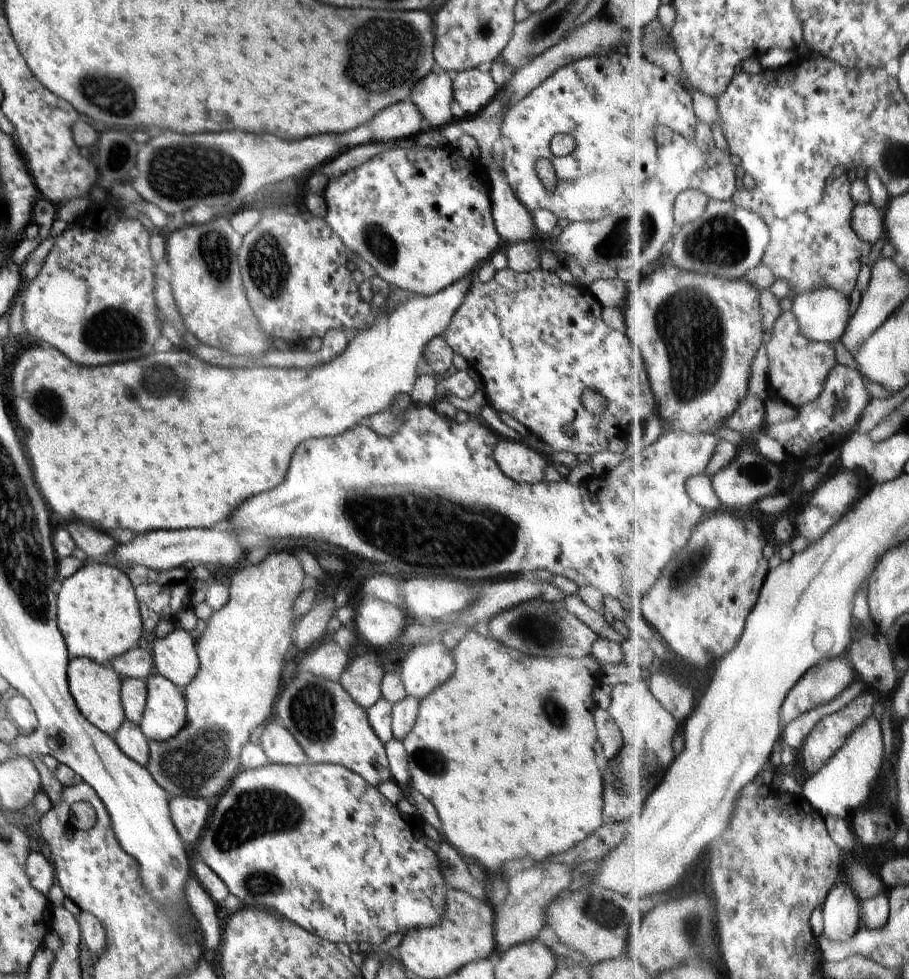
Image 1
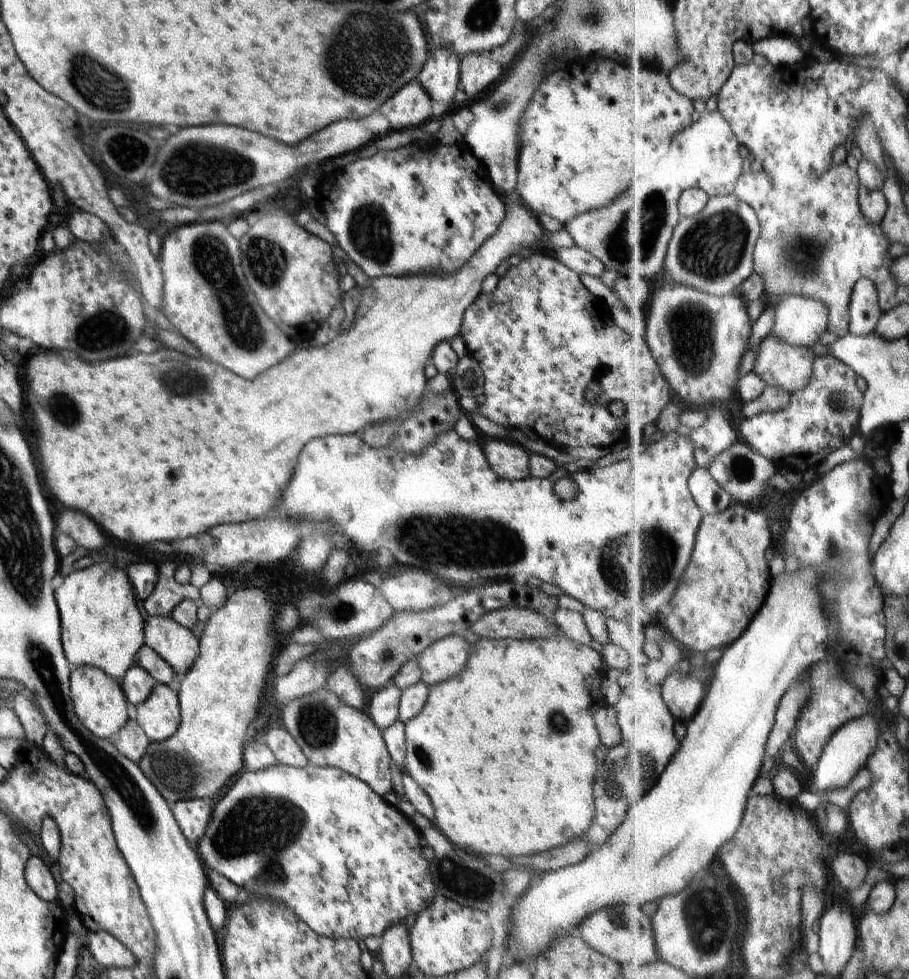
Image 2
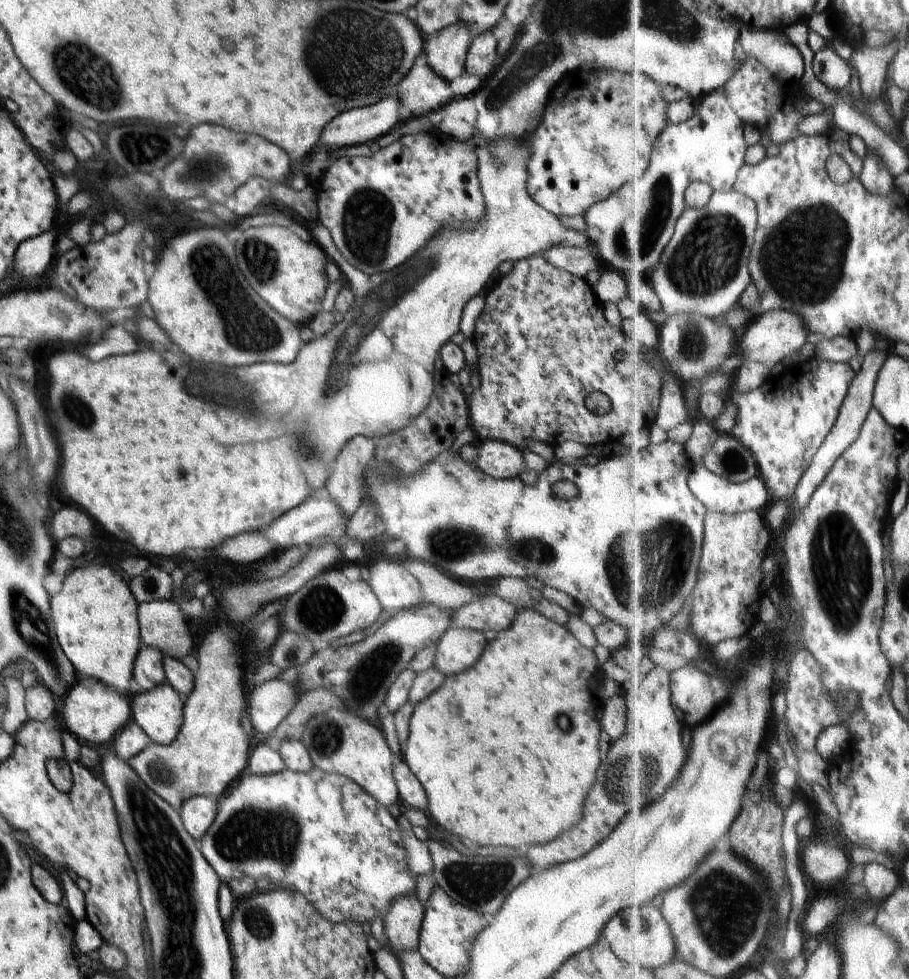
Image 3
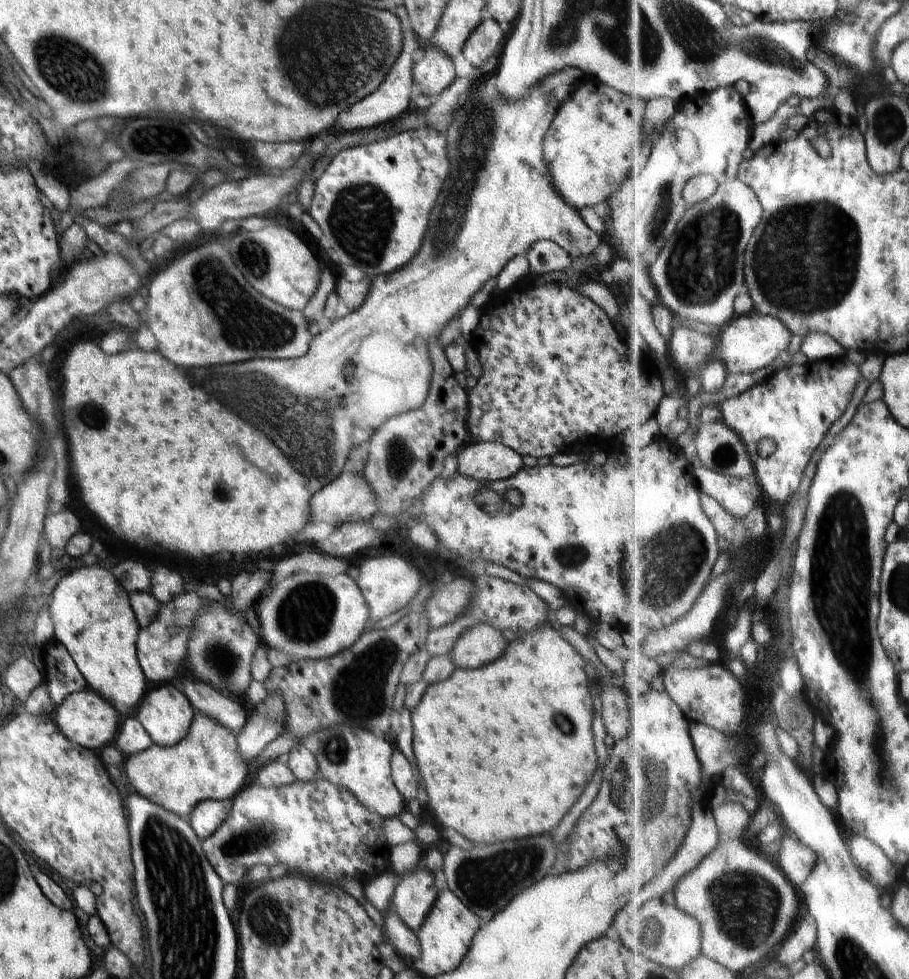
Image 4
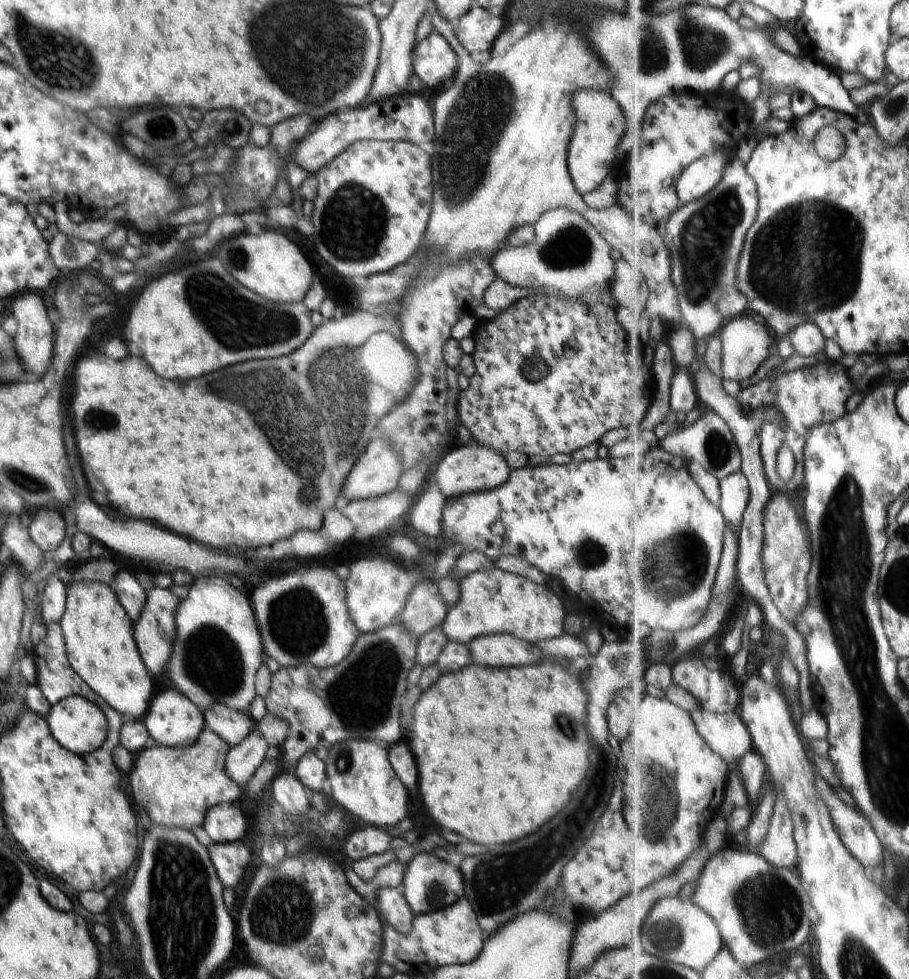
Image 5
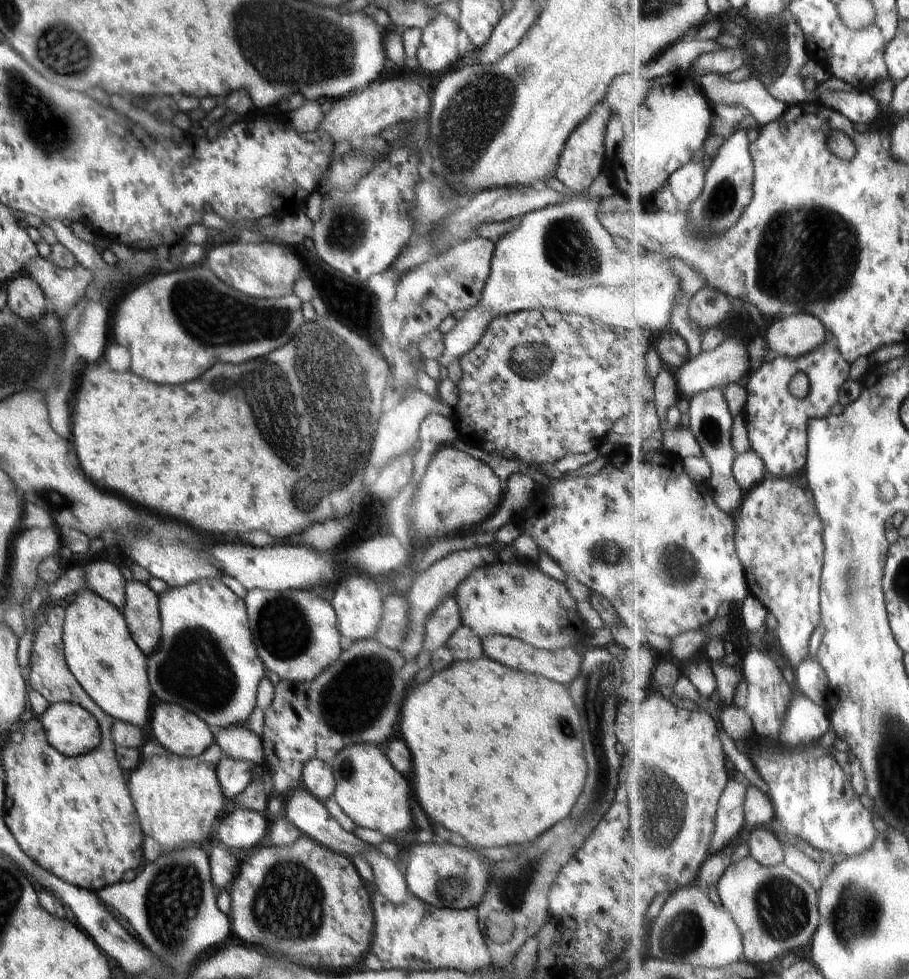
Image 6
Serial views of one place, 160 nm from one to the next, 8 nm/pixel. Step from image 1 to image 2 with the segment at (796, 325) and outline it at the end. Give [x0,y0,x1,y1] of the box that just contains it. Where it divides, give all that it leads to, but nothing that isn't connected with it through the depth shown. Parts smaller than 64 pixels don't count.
[754,332,818,394]

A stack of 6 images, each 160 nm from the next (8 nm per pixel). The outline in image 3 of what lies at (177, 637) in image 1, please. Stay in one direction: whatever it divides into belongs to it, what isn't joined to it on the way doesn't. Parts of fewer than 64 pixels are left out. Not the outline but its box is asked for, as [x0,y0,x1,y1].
[137,601,194,661]

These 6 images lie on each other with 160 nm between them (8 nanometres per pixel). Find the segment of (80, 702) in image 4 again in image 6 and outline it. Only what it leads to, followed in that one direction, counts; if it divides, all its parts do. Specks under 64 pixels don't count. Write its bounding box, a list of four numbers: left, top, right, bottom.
[39,703,101,756]

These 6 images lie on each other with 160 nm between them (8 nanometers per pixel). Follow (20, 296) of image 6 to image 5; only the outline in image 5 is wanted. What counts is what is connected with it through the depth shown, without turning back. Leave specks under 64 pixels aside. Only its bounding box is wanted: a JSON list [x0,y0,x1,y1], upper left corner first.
[11,294,55,379]

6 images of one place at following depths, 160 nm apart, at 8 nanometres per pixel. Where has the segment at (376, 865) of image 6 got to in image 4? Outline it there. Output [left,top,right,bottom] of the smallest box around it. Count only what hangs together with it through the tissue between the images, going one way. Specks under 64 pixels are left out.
[384,910,421,959]

